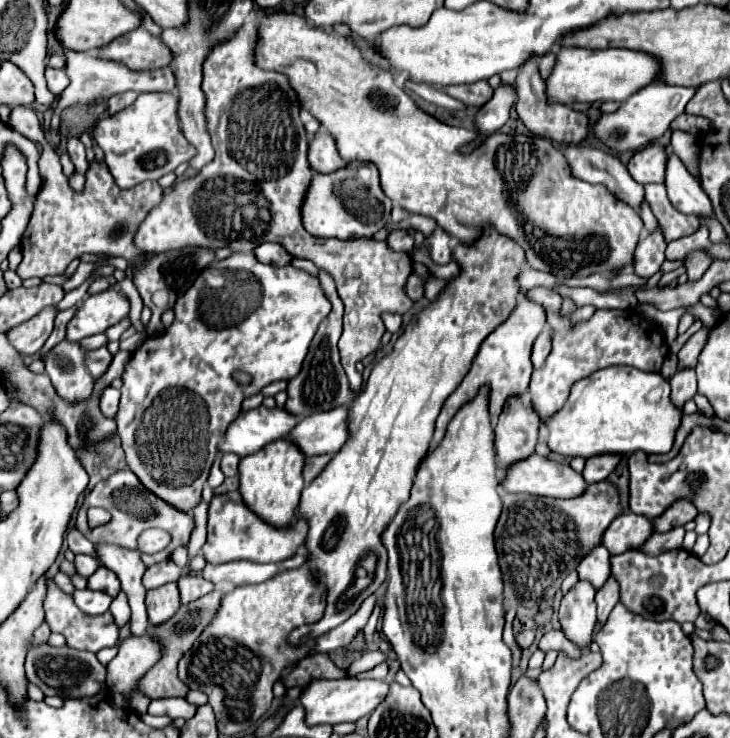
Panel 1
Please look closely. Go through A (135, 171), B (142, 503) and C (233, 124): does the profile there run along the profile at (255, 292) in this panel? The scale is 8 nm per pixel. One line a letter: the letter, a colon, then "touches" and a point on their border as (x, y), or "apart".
A: apart
B: touches (155, 494)
C: touches (242, 252)

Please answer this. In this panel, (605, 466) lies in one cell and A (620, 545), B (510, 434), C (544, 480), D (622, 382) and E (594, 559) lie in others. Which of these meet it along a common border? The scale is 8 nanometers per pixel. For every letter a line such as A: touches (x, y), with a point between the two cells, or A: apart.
A: apart
B: apart
C: touches (584, 479)
D: touches (604, 454)
E: apart

